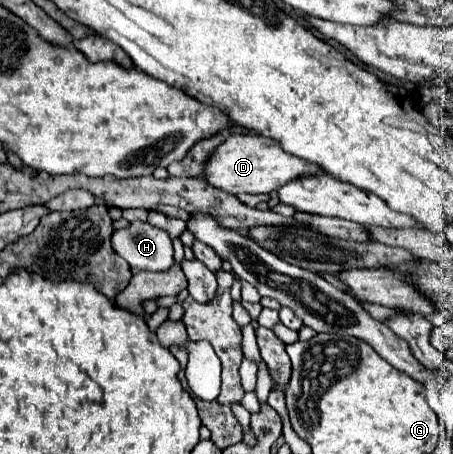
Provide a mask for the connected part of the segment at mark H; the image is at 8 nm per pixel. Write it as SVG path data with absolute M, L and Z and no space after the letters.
M132 221L128 229L114 231L112 249L126 259L132 269L140 271L164 273L174 263L174 249L168 233L142 221Z

